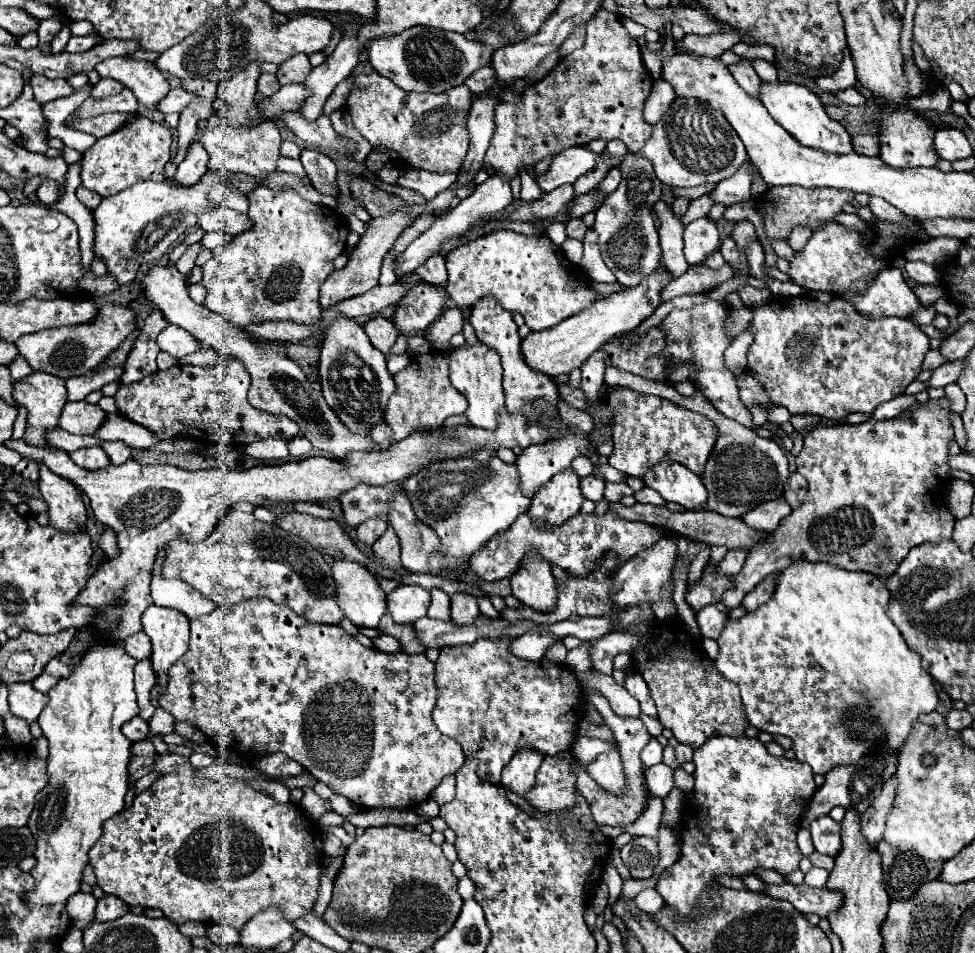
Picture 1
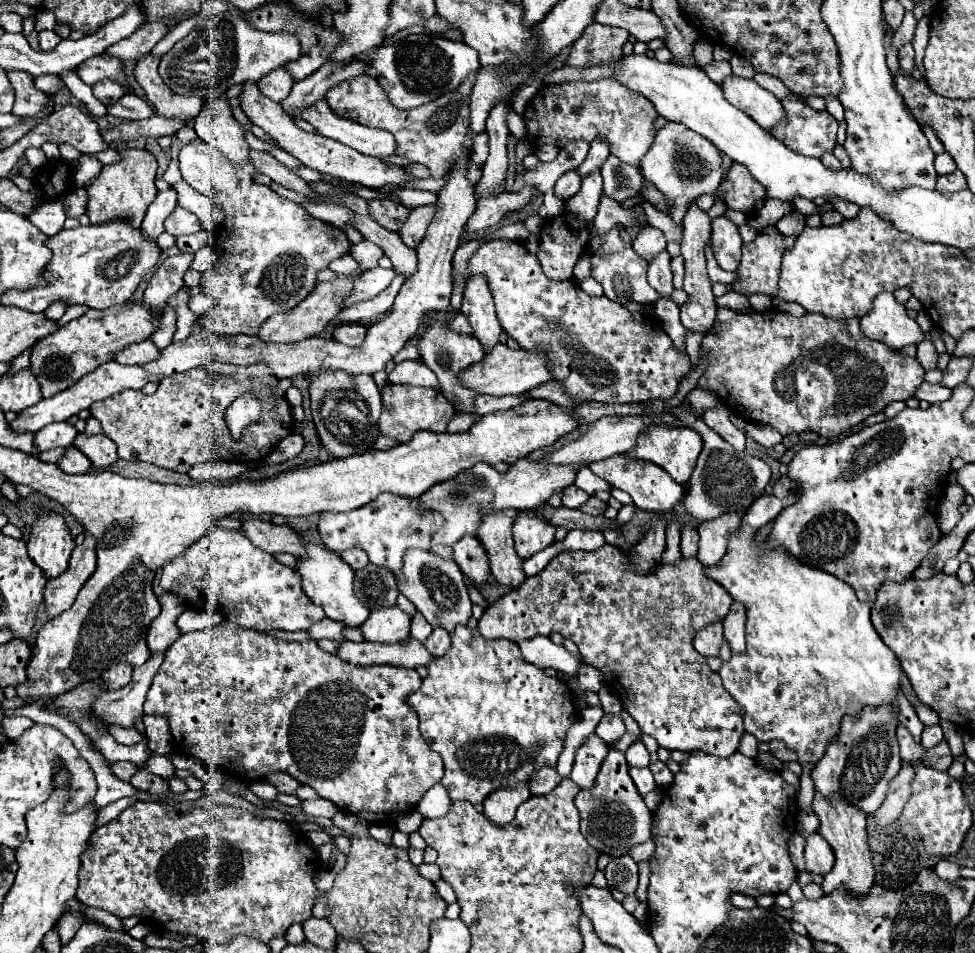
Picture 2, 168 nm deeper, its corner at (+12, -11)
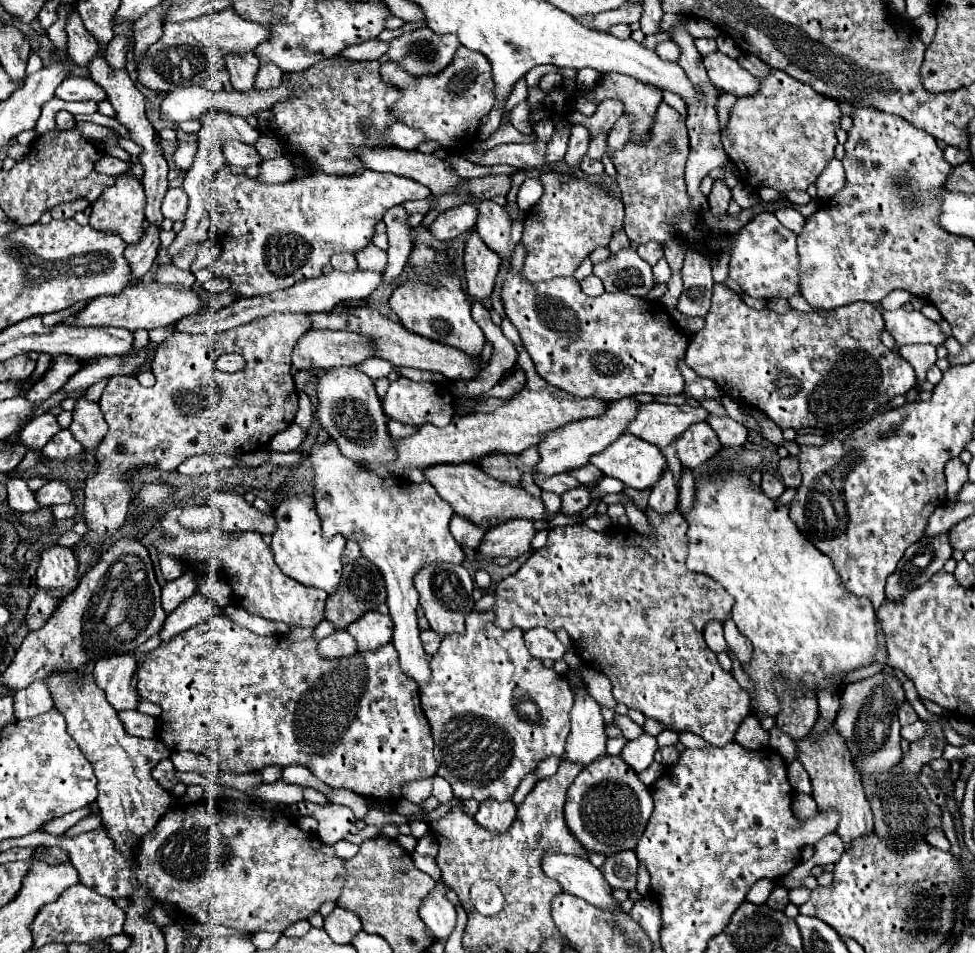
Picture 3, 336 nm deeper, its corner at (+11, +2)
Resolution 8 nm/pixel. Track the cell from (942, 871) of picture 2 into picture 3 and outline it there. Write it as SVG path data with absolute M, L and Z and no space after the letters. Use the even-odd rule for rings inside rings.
M933 829L933 831L927 833L927 843L941 849L941 851L949 851L949 841L943 835L943 831L939 831L939 829Z

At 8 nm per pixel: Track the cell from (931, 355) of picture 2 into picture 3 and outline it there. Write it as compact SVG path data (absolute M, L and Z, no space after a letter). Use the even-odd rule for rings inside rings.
M905 345L899 349L901 357L907 359L915 371L917 385L915 388L920 391L921 383L926 381L927 369L937 361L937 353L933 345Z

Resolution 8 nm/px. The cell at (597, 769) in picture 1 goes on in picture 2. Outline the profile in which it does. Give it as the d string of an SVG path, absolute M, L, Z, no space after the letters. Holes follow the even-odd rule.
M590 734L584 740L584 744L576 750L570 778L580 788L592 788L606 754L608 754L608 744L604 744L604 740L600 740L596 734Z

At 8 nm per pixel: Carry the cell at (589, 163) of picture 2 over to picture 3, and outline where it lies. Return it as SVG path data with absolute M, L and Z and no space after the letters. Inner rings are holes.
M607 99L603 103L597 105L597 111L593 113L593 117L583 117L579 115L577 111L571 111L569 115L569 123L581 123L583 127L587 127L589 135L595 137L595 135L607 135L613 127L613 123L623 115L623 107L621 107L621 101L613 101L613 99Z

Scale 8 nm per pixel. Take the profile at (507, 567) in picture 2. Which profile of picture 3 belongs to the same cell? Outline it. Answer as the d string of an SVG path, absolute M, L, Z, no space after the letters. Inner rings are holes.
M471 463L461 465L437 465L423 471L427 481L437 489L437 493L453 507L453 511L475 525L485 525L491 531L495 525L505 523L512 518L543 520L546 515L545 505L541 497L533 497L523 487L511 487L507 483L499 483L483 473L479 467Z

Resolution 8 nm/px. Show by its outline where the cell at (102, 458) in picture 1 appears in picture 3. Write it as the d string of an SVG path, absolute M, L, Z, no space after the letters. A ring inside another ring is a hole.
M69 429L59 431L45 447L43 447L43 455L47 459L67 459L67 457L75 457L79 453L83 453L85 449L81 447L81 443L77 443L77 439L71 435Z

